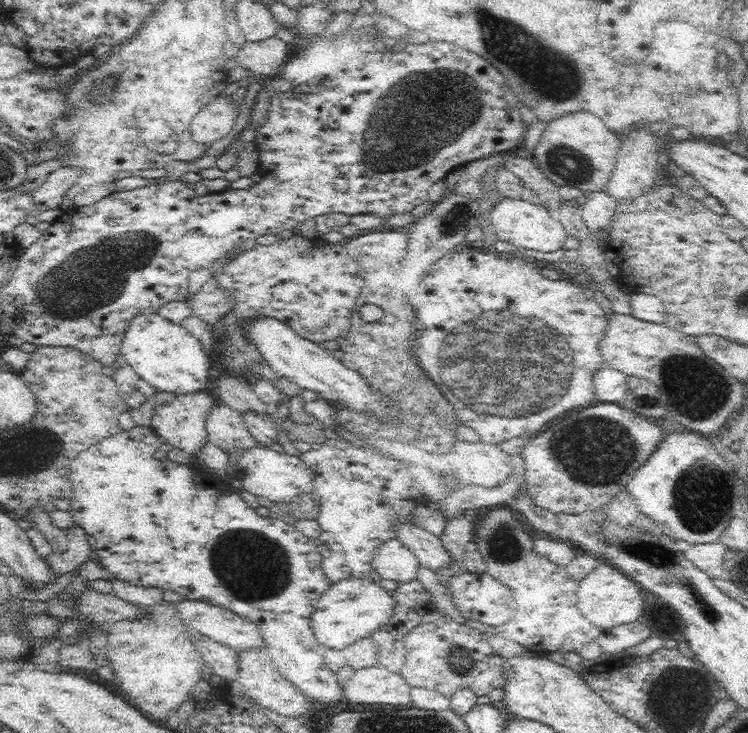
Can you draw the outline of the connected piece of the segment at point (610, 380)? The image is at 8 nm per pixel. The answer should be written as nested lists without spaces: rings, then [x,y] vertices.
[[[602,366],[593,378],[595,398],[600,402],[620,402],[628,392],[628,377],[610,366]]]

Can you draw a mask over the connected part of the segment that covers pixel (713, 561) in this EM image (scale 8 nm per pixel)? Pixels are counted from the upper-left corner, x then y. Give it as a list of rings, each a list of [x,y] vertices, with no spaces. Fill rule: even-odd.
[[[722,542],[700,543],[684,546],[686,560],[693,562],[710,576],[722,574],[722,564],[727,551]]]

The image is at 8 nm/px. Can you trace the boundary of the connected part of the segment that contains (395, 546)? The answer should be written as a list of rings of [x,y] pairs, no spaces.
[[[396,538],[375,549],[373,565],[374,573],[387,585],[408,582],[420,576],[419,560]]]

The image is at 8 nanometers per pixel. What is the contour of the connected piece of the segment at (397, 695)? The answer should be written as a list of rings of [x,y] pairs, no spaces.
[[[373,662],[356,669],[343,684],[346,700],[354,704],[396,704],[405,707],[410,704],[412,686],[406,682],[399,670],[390,670],[386,666]]]

